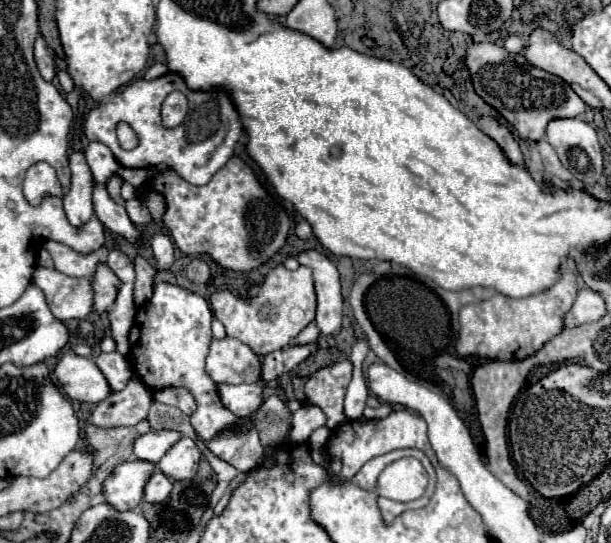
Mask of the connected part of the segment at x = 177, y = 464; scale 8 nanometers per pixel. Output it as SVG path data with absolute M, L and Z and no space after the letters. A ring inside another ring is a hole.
M183 437L161 457L157 467L169 479L181 481L181 479L191 479L197 473L199 459L201 459L201 453L199 453L197 445L193 443L193 439Z

